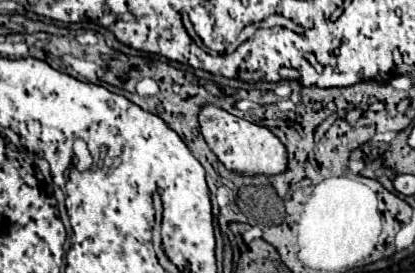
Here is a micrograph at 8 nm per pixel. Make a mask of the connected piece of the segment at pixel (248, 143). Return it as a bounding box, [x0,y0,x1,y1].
[199,104,287,176]

